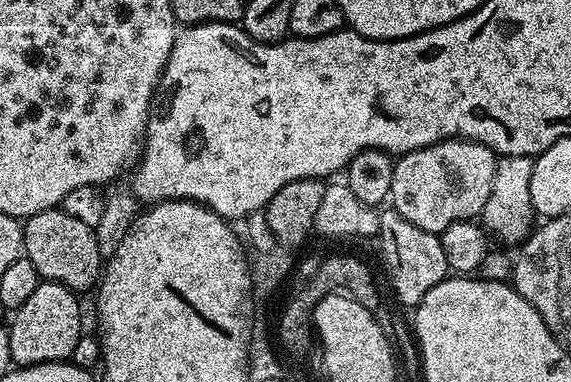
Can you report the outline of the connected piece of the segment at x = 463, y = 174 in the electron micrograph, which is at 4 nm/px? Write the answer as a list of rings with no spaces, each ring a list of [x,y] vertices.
[[[462,138],[442,140],[402,153],[393,166],[390,207],[405,222],[413,222],[413,226],[436,234],[453,226],[453,222],[475,220],[485,202],[489,202],[496,159],[489,146]]]

